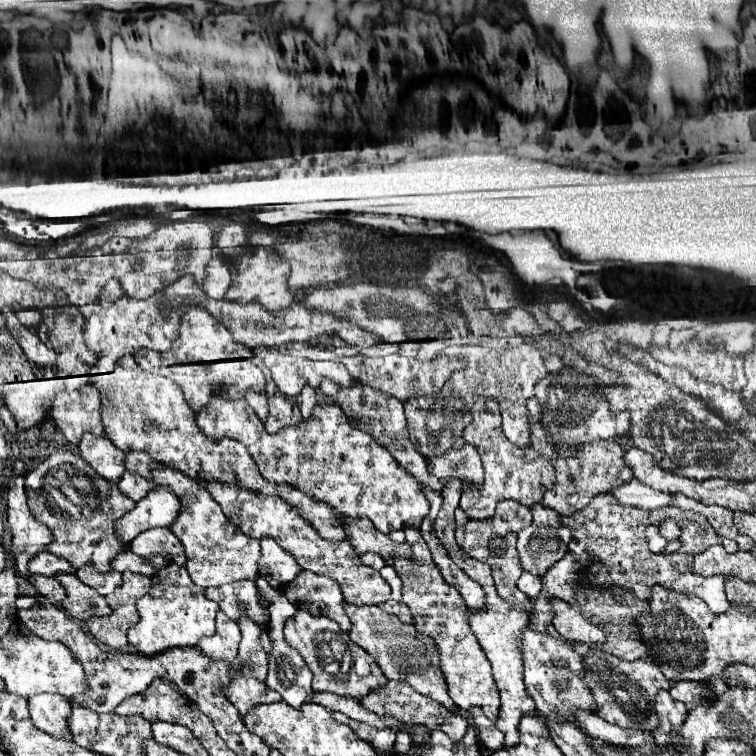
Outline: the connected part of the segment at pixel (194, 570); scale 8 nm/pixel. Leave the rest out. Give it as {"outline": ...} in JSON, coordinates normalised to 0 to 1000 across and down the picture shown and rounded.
{"outline":[[[206,619],[201,632],[206,640],[222,643],[241,664],[241,675],[225,698],[246,725],[246,754],[257,772],[275,778],[341,765],[344,714],[315,704],[315,698],[310,698],[310,693],[299,688],[299,680],[294,677],[294,672],[288,672],[267,638],[251,635],[251,630],[241,630],[241,624],[235,624],[233,619]]]}

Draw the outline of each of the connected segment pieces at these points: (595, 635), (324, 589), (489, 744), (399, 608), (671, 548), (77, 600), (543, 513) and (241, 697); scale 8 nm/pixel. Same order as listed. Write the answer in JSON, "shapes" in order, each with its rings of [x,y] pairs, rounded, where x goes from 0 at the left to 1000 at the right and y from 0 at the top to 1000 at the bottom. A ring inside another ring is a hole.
{"shapes":[[[[728,794],[733,804],[733,831],[751,849],[772,849],[772,852],[799,852],[802,841],[794,831],[786,831],[780,820],[770,817],[767,807],[749,794]]],[[[397,757],[397,762],[376,778],[376,786],[386,799],[415,810],[415,815],[431,815],[447,823],[452,836],[463,836],[466,823],[455,807],[447,770],[415,757]]],[[[627,934],[619,942],[624,947],[624,958],[627,958],[627,966],[632,968],[632,979],[638,981],[638,987],[643,992],[648,992],[648,995],[664,992],[667,989],[667,984],[664,984],[667,971],[656,963],[656,958],[648,950],[643,950],[643,944],[638,942],[638,937]]],[[[513,794],[513,796],[508,796],[508,802],[503,802],[508,810],[513,810],[513,812],[521,812],[521,815],[526,815],[532,823],[542,823],[542,825],[548,825],[548,817],[545,817],[545,812],[542,812],[542,807],[534,802],[534,796],[524,796],[524,794]]],[[[857,696],[854,698],[854,714],[857,714],[857,722],[862,730],[868,733],[889,733],[899,725],[899,714],[881,714],[870,696]]],[[[74,759],[82,775],[87,778],[87,794],[82,802],[93,815],[103,820],[119,820],[132,815],[146,815],[146,802],[138,788],[132,788],[124,778],[108,772],[101,759]]],[[[709,667],[704,672],[704,693],[685,704],[685,733],[690,751],[706,762],[720,762],[746,733],[754,720],[754,698],[749,698],[738,677]]],[[[315,894],[315,897],[304,899],[304,905],[299,905],[294,910],[294,915],[315,937],[315,942],[320,947],[325,947],[331,942],[331,937],[336,937],[336,934],[373,926],[368,921],[368,915],[352,910],[349,902],[341,902],[336,897],[323,897],[323,894]]]]}

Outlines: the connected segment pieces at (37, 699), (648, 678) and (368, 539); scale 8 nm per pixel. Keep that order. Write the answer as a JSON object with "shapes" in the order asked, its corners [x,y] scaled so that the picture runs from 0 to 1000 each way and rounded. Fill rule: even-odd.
{"shapes":[[[[50,918],[50,921],[37,923],[37,937],[40,937],[40,950],[48,963],[53,963],[56,968],[71,976],[95,979],[93,966],[87,960],[87,952],[95,942],[93,926],[77,918]]],[[[778,857],[770,865],[770,876],[775,878],[772,899],[786,921],[788,944],[794,944],[799,952],[810,958],[817,958],[820,963],[844,963],[844,966],[862,963],[865,921],[873,913],[886,913],[889,907],[886,899],[857,870],[828,876],[794,857]]],[[[452,685],[455,698],[458,698],[458,712],[468,722],[474,733],[479,730],[497,730],[503,733],[511,746],[519,746],[524,738],[542,738],[548,730],[537,717],[524,720],[519,717],[508,704],[500,704],[495,693],[484,685]]]]}

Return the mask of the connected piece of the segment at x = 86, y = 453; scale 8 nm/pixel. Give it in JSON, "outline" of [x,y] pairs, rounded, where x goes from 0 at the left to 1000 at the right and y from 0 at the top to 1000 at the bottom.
{"outline":[[[111,571],[106,587],[106,603],[122,614],[122,619],[138,630],[140,635],[156,638],[167,619],[167,598],[151,593],[151,587],[140,577],[122,577],[122,571]]]}

